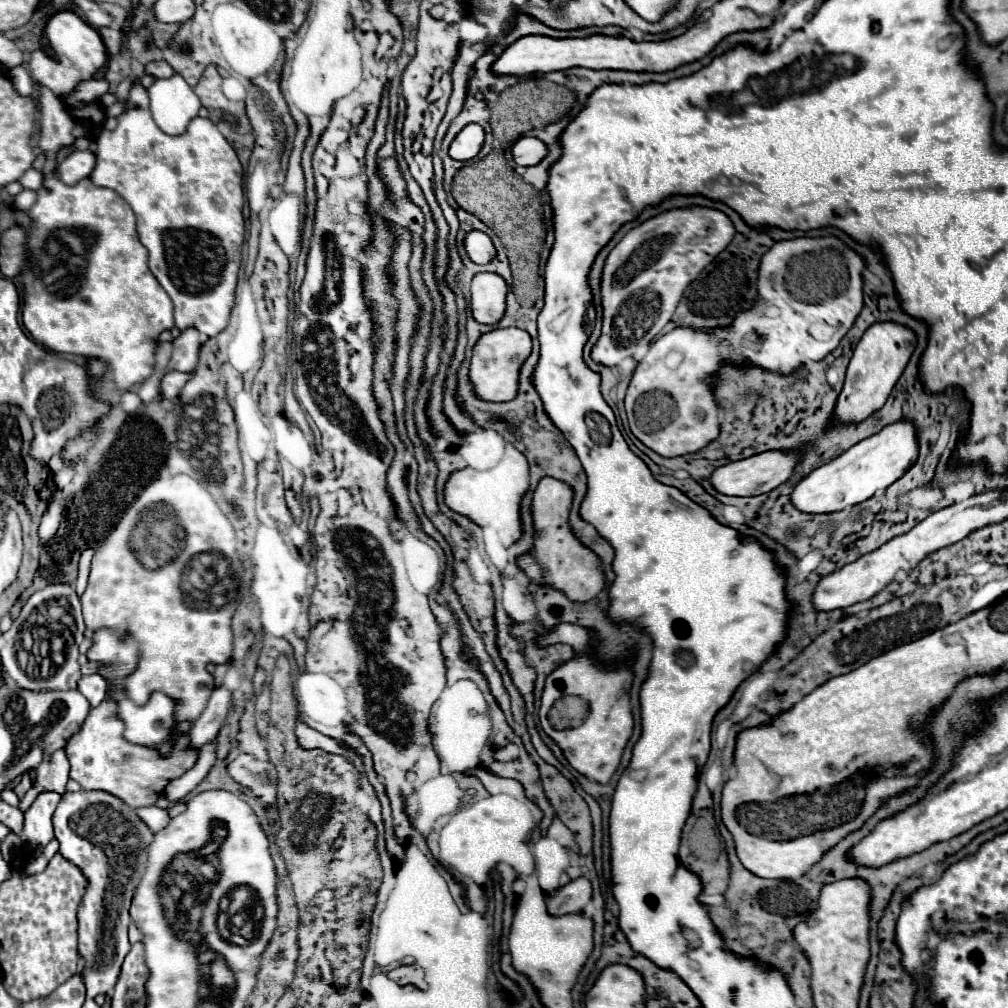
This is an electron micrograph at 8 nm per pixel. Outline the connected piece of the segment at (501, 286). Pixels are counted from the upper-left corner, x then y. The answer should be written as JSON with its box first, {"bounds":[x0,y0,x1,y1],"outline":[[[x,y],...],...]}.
{"bounds":[472,274,508,324],"outline":[[[476,274],[472,280],[472,316],[482,324],[498,324],[506,314],[508,282],[500,274]]]}

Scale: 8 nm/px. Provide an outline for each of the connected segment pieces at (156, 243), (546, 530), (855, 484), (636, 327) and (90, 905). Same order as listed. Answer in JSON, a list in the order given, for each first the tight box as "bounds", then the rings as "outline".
[{"bounds":[90,78,244,336],"outline":[[[134,78],[134,86],[128,96],[130,108],[118,118],[114,132],[102,130],[96,138],[96,166],[90,180],[96,186],[116,190],[134,210],[138,224],[138,238],[150,252],[150,270],[158,278],[160,286],[174,302],[174,320],[180,330],[188,326],[198,328],[206,336],[216,336],[228,326],[230,312],[234,308],[236,280],[242,262],[244,244],[244,170],[242,164],[226,142],[226,138],[212,126],[208,118],[194,118],[186,132],[180,136],[164,134],[152,120],[148,110],[148,90],[140,78]]]},{"bounds":[518,478,606,600],"outline":[[[542,478],[538,488],[534,490],[534,552],[518,560],[518,566],[534,580],[548,582],[554,588],[562,590],[570,600],[592,600],[606,586],[606,572],[600,556],[584,546],[580,538],[572,532],[570,526],[570,508],[572,508],[572,486],[560,482],[558,478]]]},{"bounds":[790,420,918,514],"outline":[[[900,420],[882,428],[872,438],[860,440],[856,446],[848,448],[844,454],[830,460],[828,464],[812,470],[806,478],[802,478],[796,484],[790,498],[798,510],[808,514],[844,510],[888,488],[912,466],[916,456],[918,456],[918,442],[914,426],[912,422]]]},{"bounds":[592,208,734,366],"outline":[[[710,208],[670,210],[630,230],[610,252],[602,278],[604,322],[600,342],[592,358],[616,366],[628,356],[642,352],[670,322],[684,290],[698,278],[704,266],[734,238],[734,226],[726,214]]]},{"bounds":[52,790,152,998],"outline":[[[80,790],[80,792],[64,792],[58,808],[52,816],[54,834],[60,842],[60,854],[76,864],[82,874],[88,878],[88,890],[78,908],[78,948],[84,958],[84,980],[86,980],[86,996],[94,998],[98,994],[108,994],[116,986],[116,978],[120,976],[120,966],[130,950],[128,942],[128,924],[130,924],[130,900],[132,894],[144,874],[146,868],[146,852],[152,842],[152,830],[138,818],[136,810],[132,810],[120,798],[112,798],[112,794],[104,794],[104,790]]]}]

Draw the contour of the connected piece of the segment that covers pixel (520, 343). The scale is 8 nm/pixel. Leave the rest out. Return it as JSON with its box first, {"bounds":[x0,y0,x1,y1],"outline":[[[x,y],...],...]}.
{"bounds":[470,328,532,402],"outline":[[[504,328],[484,334],[472,350],[470,364],[470,378],[474,382],[476,394],[482,400],[490,402],[510,402],[512,398],[516,398],[516,390],[520,386],[520,368],[530,354],[532,354],[532,338],[526,330]]]}

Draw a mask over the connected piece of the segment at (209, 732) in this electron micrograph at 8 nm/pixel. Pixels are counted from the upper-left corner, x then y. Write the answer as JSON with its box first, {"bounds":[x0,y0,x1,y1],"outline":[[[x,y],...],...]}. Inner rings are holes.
{"bounds":[190,684,232,748],"outline":[[[224,684],[216,686],[210,694],[206,710],[202,712],[202,716],[192,726],[190,742],[194,748],[202,748],[206,742],[210,742],[218,736],[218,730],[228,716],[230,704],[232,704],[232,692]]]}

